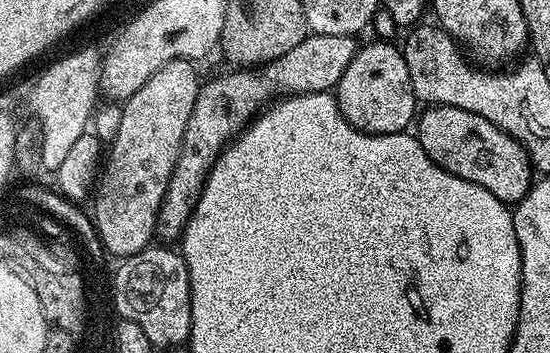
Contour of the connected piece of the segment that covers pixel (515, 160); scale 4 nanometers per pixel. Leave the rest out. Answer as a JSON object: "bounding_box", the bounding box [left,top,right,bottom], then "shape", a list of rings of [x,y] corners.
{"bounding_box":[416,105,530,204],"shape":[[[431,105],[423,110],[416,118],[416,137],[437,166],[460,176],[460,180],[480,184],[480,188],[507,204],[516,204],[530,191],[530,155],[508,132],[496,128],[492,120],[476,116],[476,112],[464,112],[464,108]]]}

